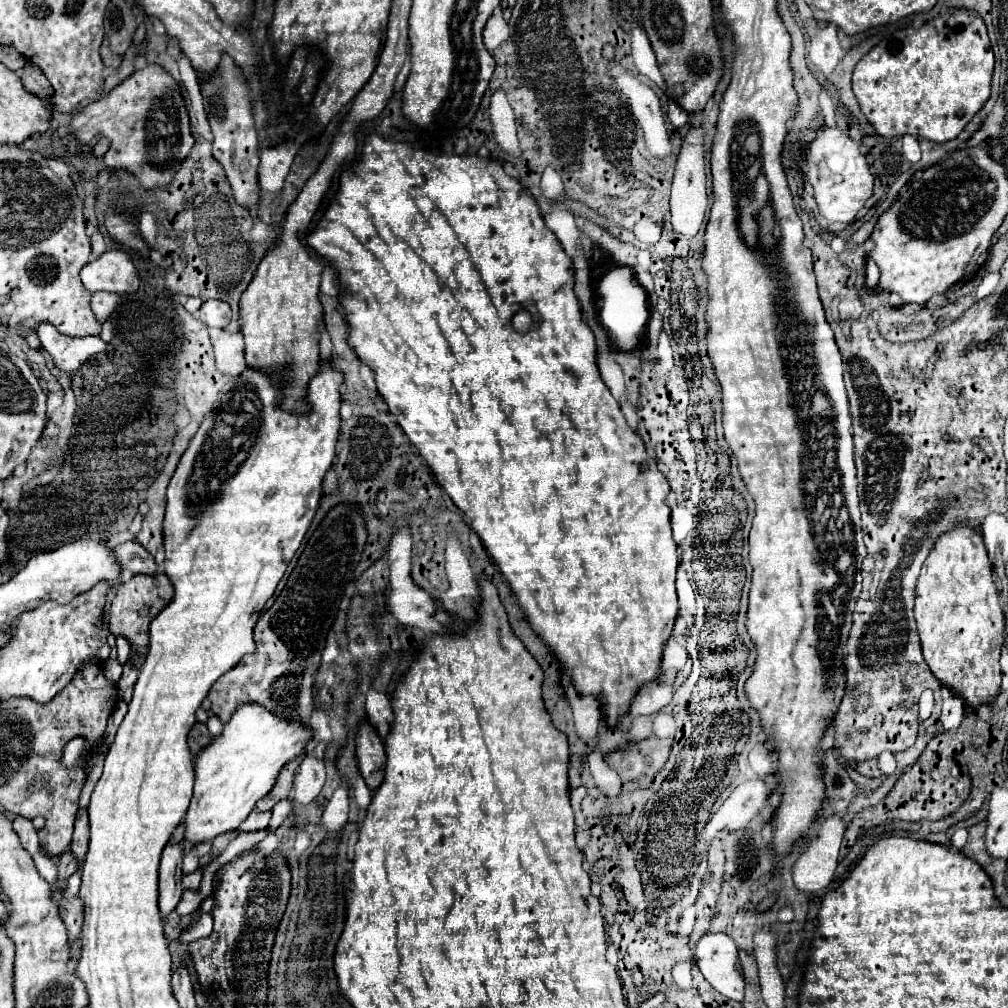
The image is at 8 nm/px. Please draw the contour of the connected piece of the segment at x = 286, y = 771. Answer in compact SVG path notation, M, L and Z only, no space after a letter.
M302 753L302 755L298 755L296 759L288 761L288 763L280 769L280 773L278 773L278 779L276 779L274 787L270 789L270 793L268 793L264 799L260 799L260 803L256 805L256 809L260 809L260 811L268 811L268 809L272 807L270 803L278 803L280 799L286 799L286 797L288 797L288 793L290 793L290 789L292 789L294 769L300 765L302 757L304 757L304 753Z

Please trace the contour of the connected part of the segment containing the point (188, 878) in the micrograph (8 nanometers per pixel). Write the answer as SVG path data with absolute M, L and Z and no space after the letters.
M198 867L194 873L184 875L182 877L182 887L184 889L190 889L190 891L200 891L202 873L204 873L204 867Z

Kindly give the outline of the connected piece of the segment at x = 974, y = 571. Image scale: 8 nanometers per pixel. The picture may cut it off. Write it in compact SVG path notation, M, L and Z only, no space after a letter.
M958 523L936 539L916 583L914 617L924 659L942 685L960 693L968 707L990 703L1002 677L998 659L1004 643L1004 613L980 531Z

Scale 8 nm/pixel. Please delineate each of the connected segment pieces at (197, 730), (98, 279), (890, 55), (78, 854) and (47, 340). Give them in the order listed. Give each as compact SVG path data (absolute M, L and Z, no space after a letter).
M194 723L194 727L188 733L188 745L190 745L192 755L196 755L202 749L202 745L208 745L210 739L212 739L212 735L210 735L208 727L204 723Z
M110 249L98 259L86 263L80 271L84 287L94 291L134 293L140 285L136 267L130 255L122 249Z
M966 9L936 17L920 29L896 31L856 65L852 89L870 125L882 137L914 135L946 143L960 135L990 97L994 53L984 21Z
M80 811L76 815L76 825L74 825L74 839L70 843L70 851L74 855L74 859L78 861L78 869L82 869L82 861L86 857L86 851L88 851L88 813L86 811Z
M42 321L36 327L36 333L42 347L52 355L54 363L66 373L74 373L84 361L88 361L88 357L106 349L106 343L100 337L68 337L58 333L48 321Z

